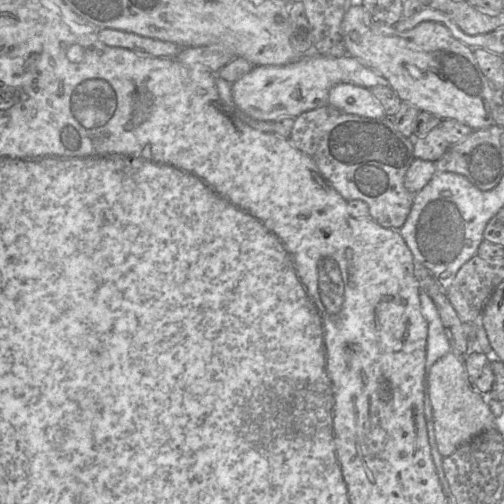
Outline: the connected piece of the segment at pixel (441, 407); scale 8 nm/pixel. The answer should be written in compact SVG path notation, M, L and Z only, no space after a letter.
M450 351L438 359L430 368L426 379L426 389L433 409L435 440L439 453L443 458L451 455L459 446L470 441L475 436L496 427L496 417L488 405L489 395L482 395L474 389L465 369L465 357L460 357Z

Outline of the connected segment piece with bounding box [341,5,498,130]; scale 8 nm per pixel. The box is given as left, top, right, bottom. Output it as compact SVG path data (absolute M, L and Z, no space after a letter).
M355 5L351 6L344 15L341 34L347 55L358 59L383 76L401 101L408 102L419 111L429 112L442 120L456 120L473 130L486 129L495 125L492 109L498 92L491 87L482 73L473 55L473 49L454 38L444 25L425 21L410 30L399 31L394 25L374 21L362 5Z

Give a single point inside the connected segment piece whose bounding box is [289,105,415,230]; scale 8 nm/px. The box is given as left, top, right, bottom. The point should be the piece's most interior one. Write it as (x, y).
(363, 158)

